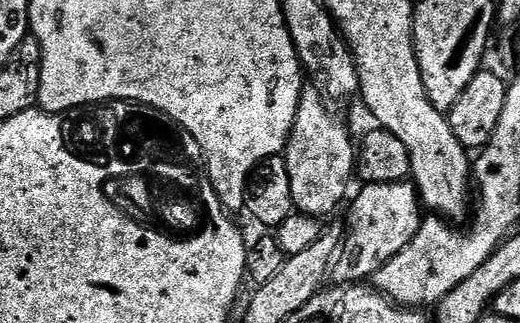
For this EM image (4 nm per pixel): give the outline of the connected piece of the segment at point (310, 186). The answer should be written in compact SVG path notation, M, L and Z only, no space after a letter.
M304 88L299 96L295 126L287 140L285 160L296 210L310 217L327 219L342 203L351 185L351 177L353 181L356 176L357 145L351 142L350 131L331 114L332 106L325 100L324 94L315 89Z

